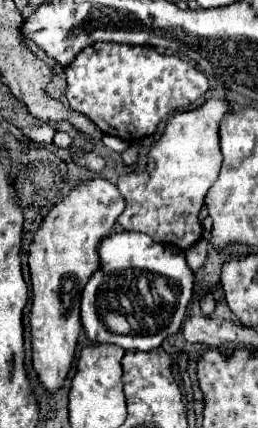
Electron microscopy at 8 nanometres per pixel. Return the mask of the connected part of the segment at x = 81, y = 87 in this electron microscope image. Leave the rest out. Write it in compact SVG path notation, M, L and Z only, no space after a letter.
M98 42L92 44L90 48L84 48L74 58L74 64L66 66L66 80L68 80L66 96L70 108L86 114L104 134L118 136L126 142L136 142L144 136L152 136L158 130L158 124L170 112L198 100L208 90L208 78L186 60L178 56L164 56L154 48L146 46L112 44L112 42Z

